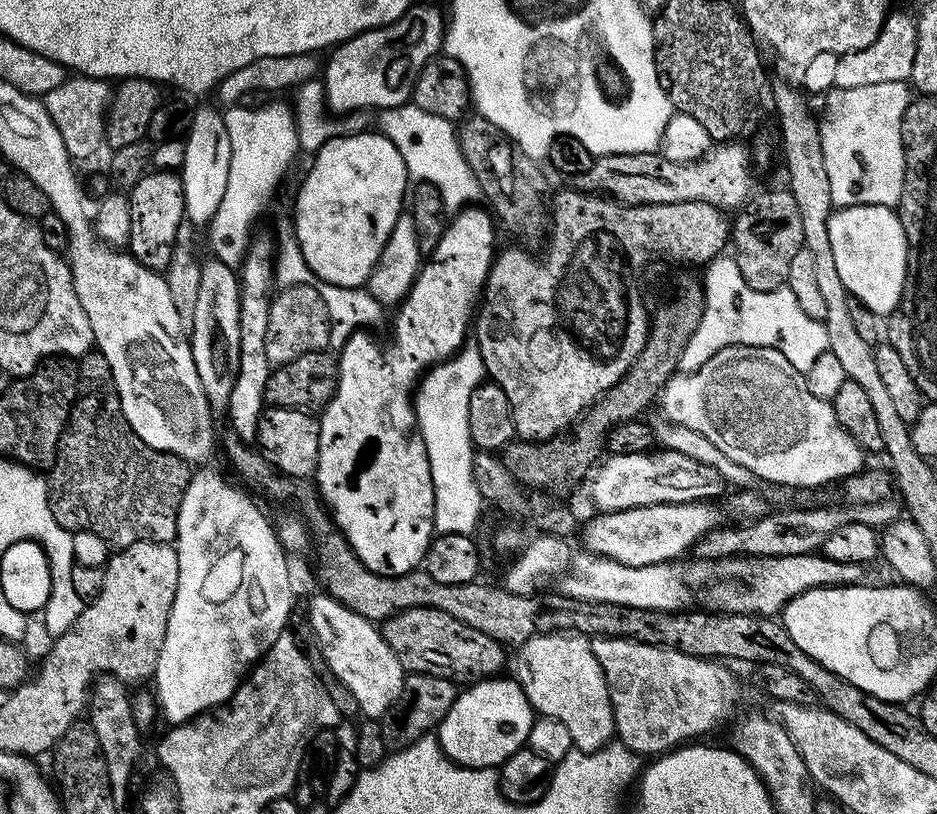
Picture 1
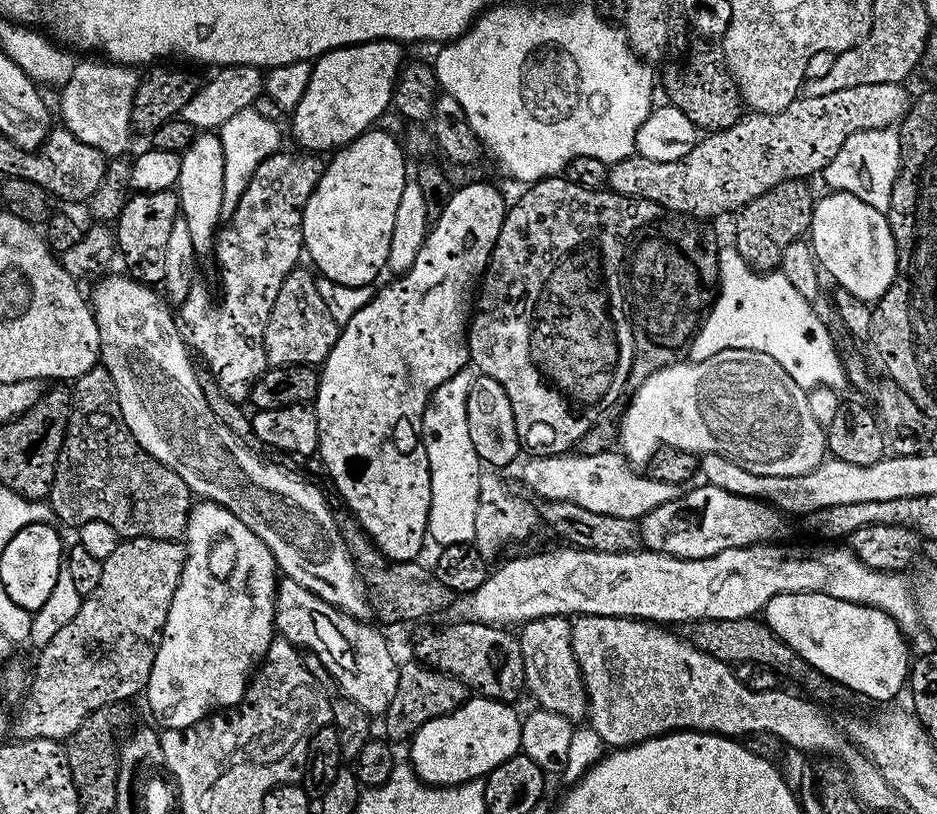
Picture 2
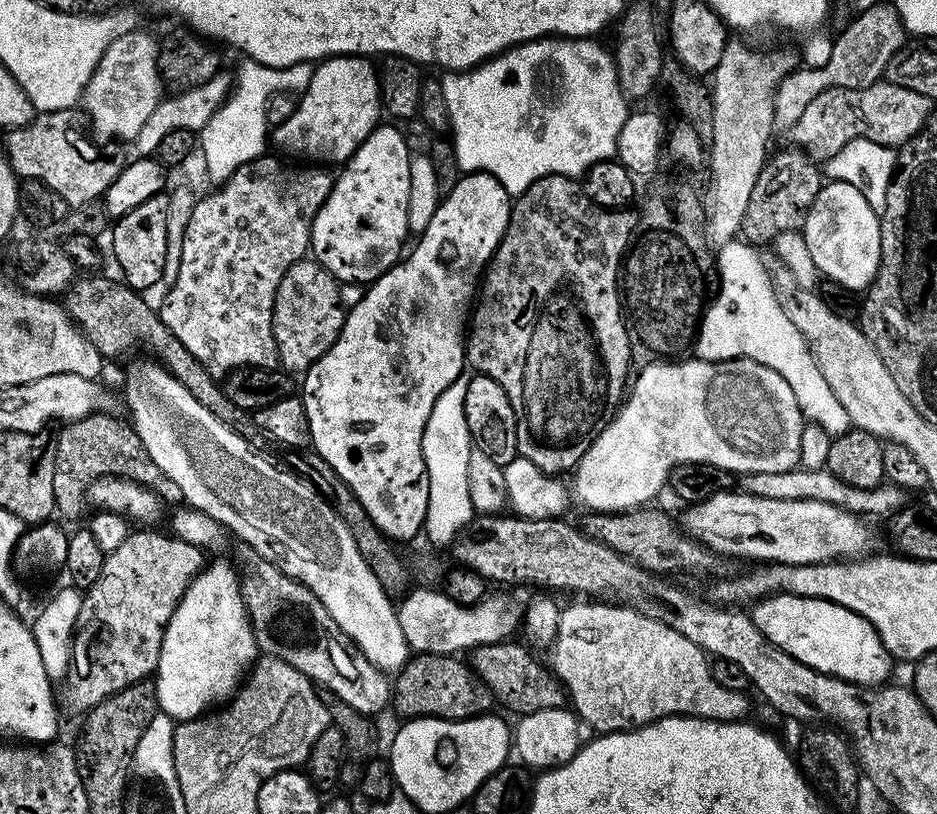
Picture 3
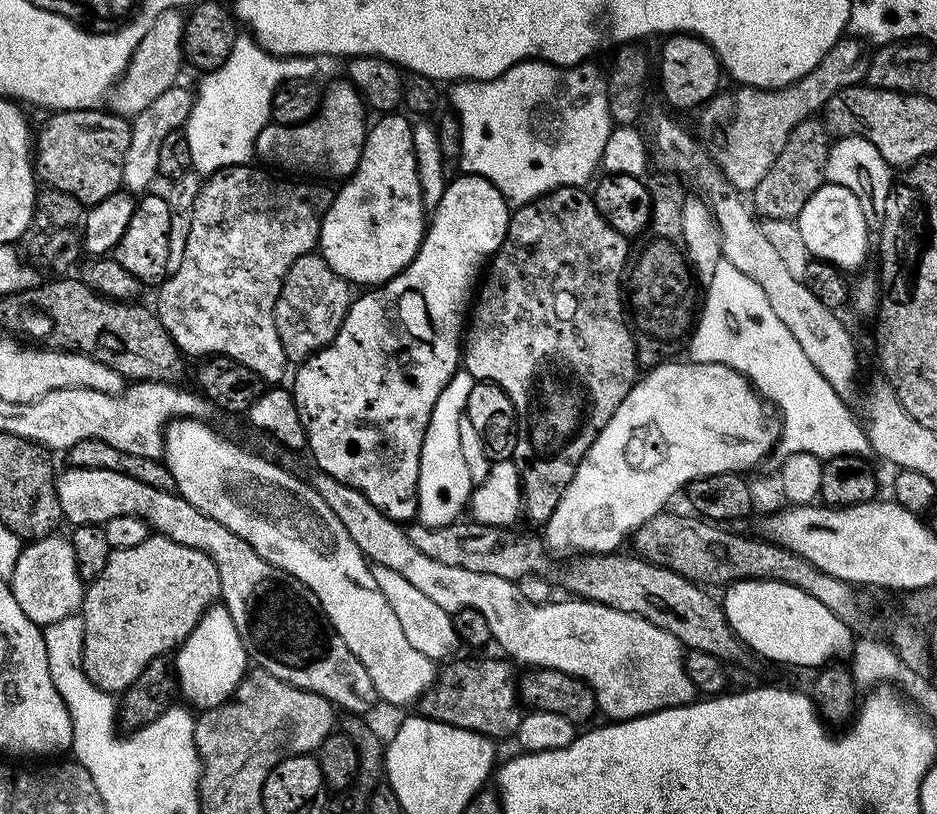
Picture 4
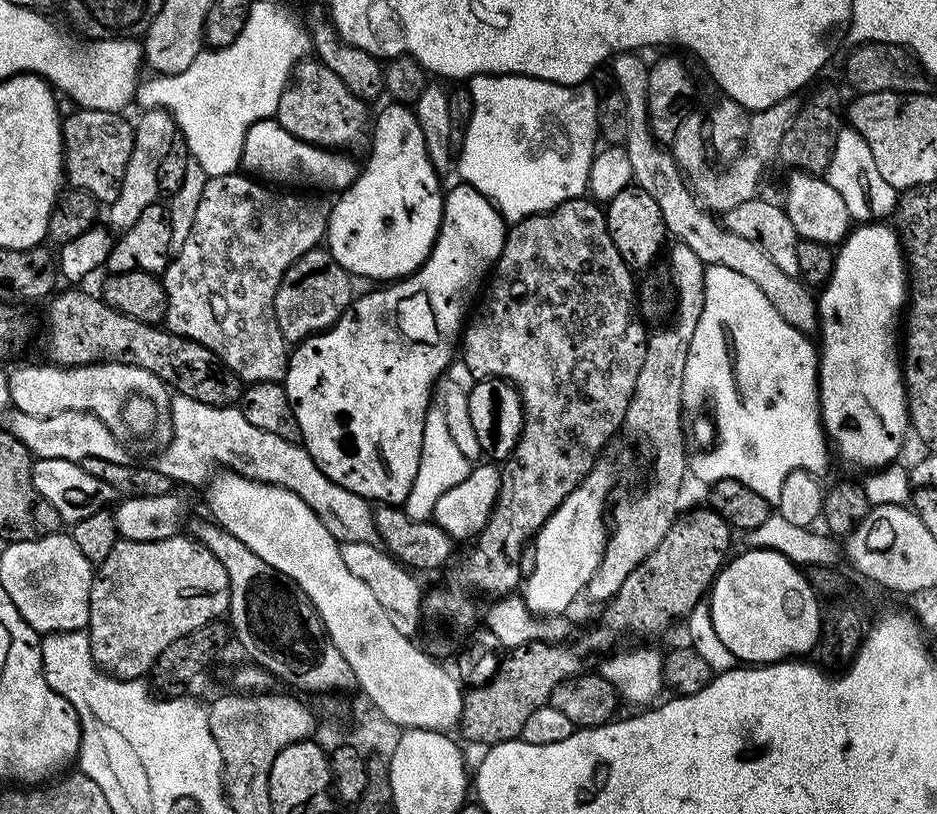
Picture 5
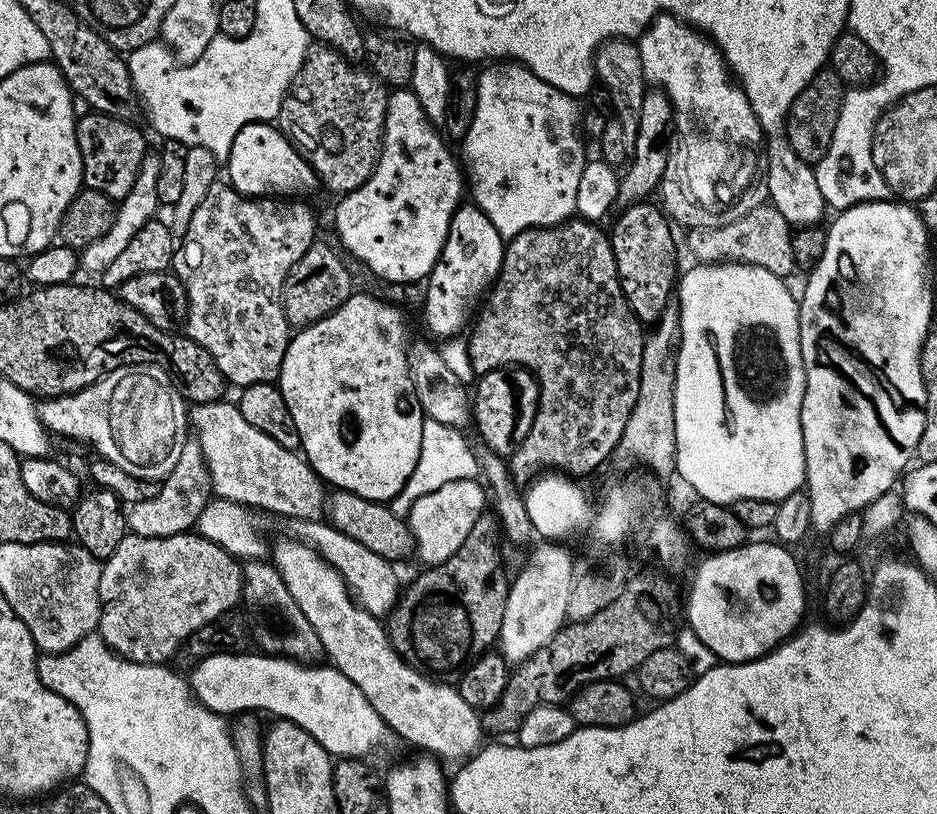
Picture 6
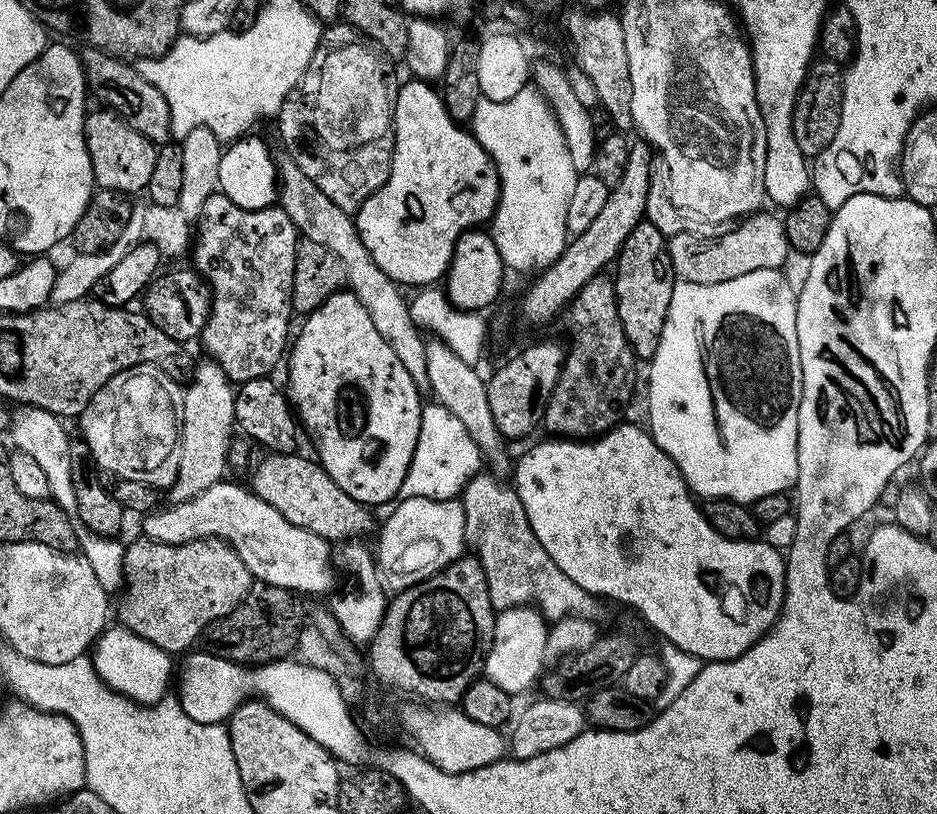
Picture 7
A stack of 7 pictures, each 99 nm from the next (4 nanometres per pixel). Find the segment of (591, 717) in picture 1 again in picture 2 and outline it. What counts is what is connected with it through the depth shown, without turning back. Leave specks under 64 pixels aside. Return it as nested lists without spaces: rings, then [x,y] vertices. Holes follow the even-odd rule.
[[[562,616],[530,620],[521,627],[518,639],[527,693],[536,698],[535,703],[539,707],[562,714],[574,724],[583,721],[588,713],[588,696],[585,694],[580,668],[573,657],[571,621]]]

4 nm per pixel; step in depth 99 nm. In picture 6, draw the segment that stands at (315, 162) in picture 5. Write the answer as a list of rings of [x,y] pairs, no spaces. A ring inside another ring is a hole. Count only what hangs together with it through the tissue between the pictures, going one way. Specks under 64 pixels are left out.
[[[261,122],[259,124],[242,126],[242,130],[238,130],[238,134],[234,134],[234,146],[230,146],[230,154],[226,161],[226,167],[228,167],[228,176],[226,176],[227,183],[231,184],[232,188],[238,190],[243,196],[255,196],[257,198],[292,198],[297,194],[304,194],[300,192],[312,192],[315,188],[318,188],[318,177],[314,169],[308,165],[307,160],[304,159],[304,155],[284,137],[284,133],[280,131],[279,127],[272,122]]]

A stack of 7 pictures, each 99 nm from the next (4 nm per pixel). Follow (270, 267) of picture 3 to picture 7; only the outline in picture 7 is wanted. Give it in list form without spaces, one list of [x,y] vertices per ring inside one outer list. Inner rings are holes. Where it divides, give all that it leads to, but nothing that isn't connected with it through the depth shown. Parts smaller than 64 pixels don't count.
[[[217,190],[206,198],[194,228],[194,236],[194,247],[190,252],[193,260],[191,263],[212,289],[212,309],[202,337],[202,345],[212,355],[209,357],[237,385],[275,373],[276,363],[285,359],[286,349],[290,344],[288,323],[294,319],[292,283],[298,243],[294,222],[279,206],[242,210],[242,206],[234,206],[230,198]]]

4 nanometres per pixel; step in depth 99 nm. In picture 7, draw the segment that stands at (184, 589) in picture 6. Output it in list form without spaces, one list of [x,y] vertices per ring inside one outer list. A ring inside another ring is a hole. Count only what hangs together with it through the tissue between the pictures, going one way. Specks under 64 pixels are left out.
[[[139,538],[131,545],[130,543],[124,550],[124,582],[120,596],[120,620],[119,623],[123,627],[128,628],[139,638],[144,638],[147,642],[153,643],[154,646],[160,647],[162,650],[171,654],[184,654],[193,647],[195,640],[201,639],[204,627],[210,622],[214,622],[218,618],[222,618],[226,614],[230,614],[244,600],[247,600],[253,591],[254,578],[250,574],[250,570],[246,570],[246,562],[242,562],[242,558],[238,558],[238,554],[224,540],[191,540],[185,544],[163,544],[162,542],[154,542],[147,538]]]

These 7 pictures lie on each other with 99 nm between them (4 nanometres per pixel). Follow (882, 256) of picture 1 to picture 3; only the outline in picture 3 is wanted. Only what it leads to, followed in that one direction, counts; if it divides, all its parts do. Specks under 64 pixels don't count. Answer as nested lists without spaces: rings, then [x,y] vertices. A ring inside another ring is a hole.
[[[850,182],[825,183],[810,206],[802,231],[821,277],[853,290],[867,289],[880,265],[882,234],[880,217],[866,202],[862,190],[850,186]]]

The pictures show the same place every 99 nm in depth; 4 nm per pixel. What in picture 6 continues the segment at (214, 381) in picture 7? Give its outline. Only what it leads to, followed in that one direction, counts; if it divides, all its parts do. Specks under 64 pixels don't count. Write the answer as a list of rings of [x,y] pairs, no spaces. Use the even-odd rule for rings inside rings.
[[[195,439],[184,441],[184,449],[170,474],[160,484],[160,492],[146,502],[138,502],[127,509],[128,530],[142,538],[166,538],[189,531],[195,525],[202,510],[213,499],[212,483],[200,445]]]

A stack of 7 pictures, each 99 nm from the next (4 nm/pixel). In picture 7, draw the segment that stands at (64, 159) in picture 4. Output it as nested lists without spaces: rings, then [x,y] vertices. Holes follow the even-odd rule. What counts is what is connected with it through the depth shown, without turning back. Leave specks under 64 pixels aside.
[[[111,110],[89,111],[84,117],[86,150],[90,154],[92,179],[96,188],[143,193],[154,171],[157,145],[151,144],[138,130],[134,130],[121,116]]]

